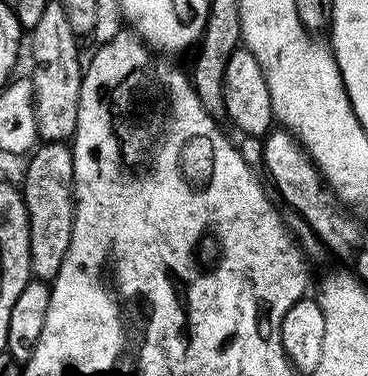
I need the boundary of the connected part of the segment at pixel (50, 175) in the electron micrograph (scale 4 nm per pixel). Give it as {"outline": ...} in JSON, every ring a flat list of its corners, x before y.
{"outline":[[50,141,38,144,28,161,23,196,29,216,29,272,36,280,49,283,63,267,73,234,73,151,68,144]]}

